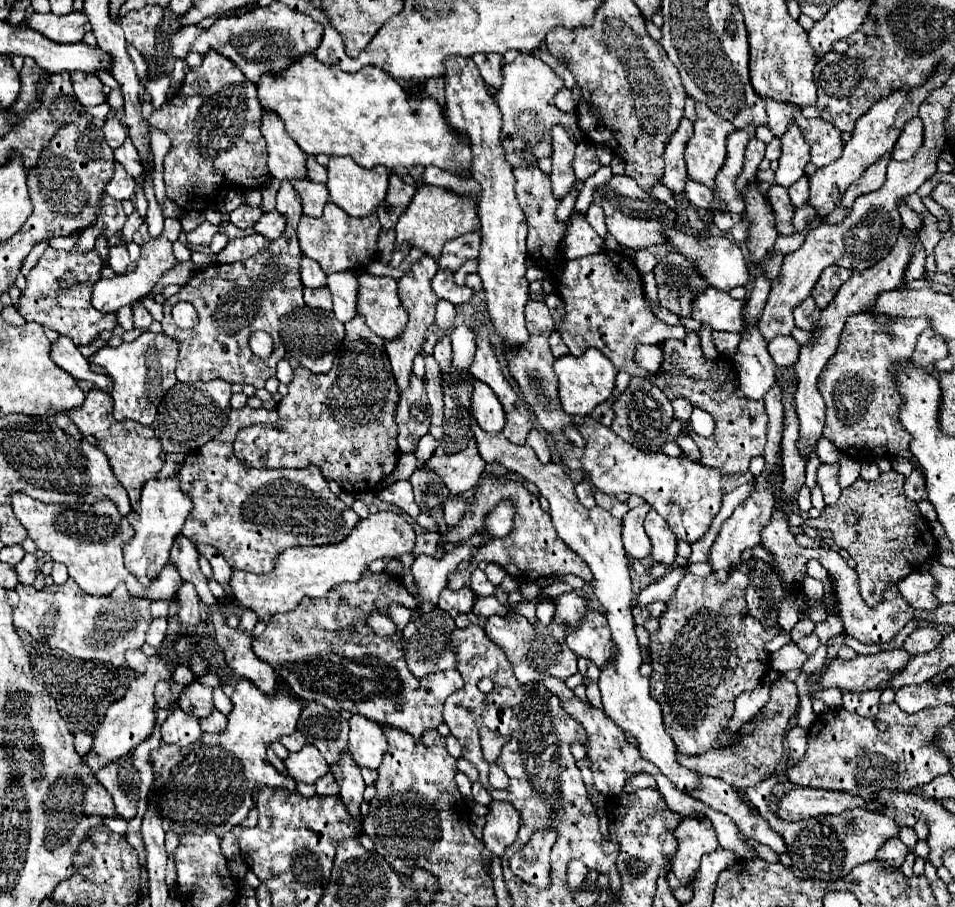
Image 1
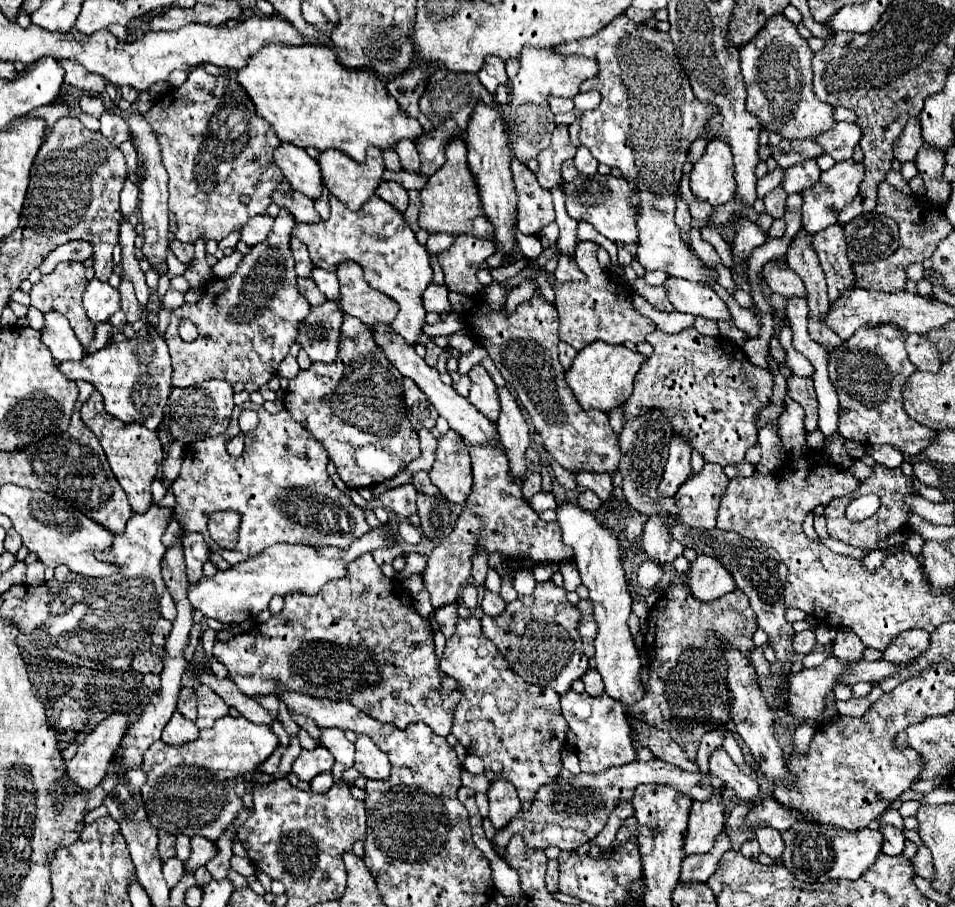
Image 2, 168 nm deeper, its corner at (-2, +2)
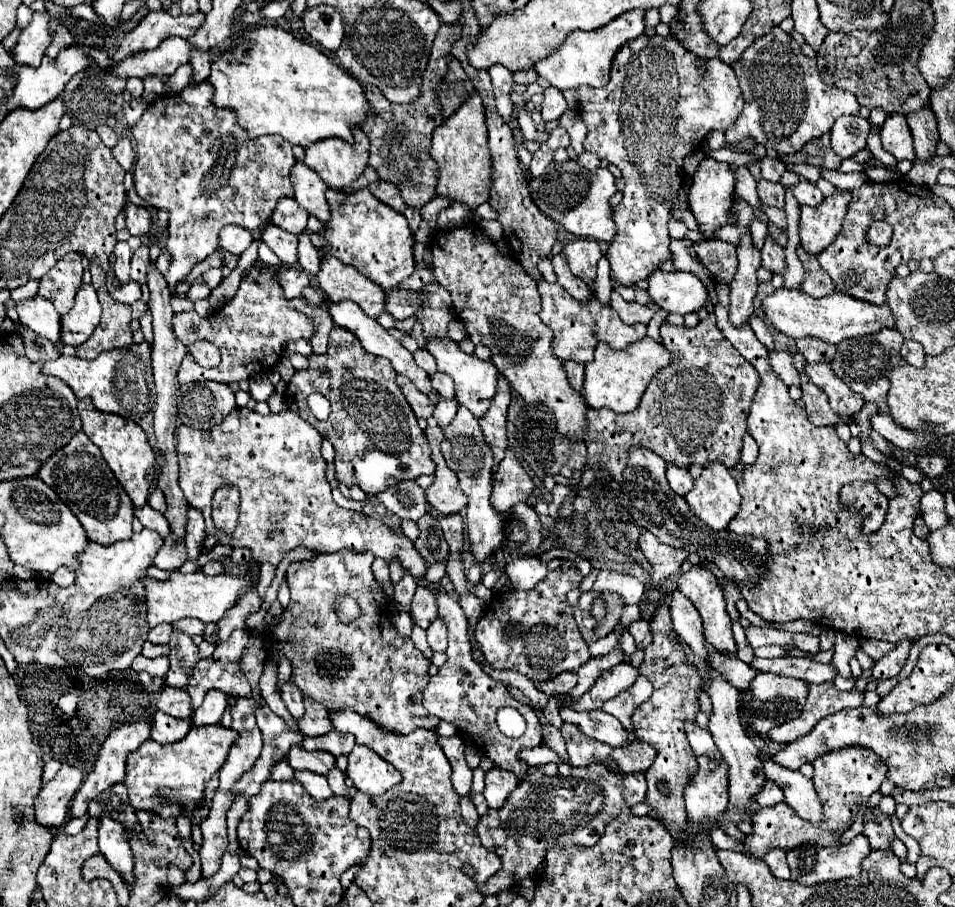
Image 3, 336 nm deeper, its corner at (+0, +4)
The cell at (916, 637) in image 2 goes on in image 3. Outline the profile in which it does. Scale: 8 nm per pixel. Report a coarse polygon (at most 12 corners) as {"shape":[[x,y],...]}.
{"shape":[[899,642],[871,670],[873,680],[895,678],[909,658],[911,642]]}

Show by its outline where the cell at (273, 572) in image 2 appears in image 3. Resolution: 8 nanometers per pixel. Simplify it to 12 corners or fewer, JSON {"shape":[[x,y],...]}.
{"shape":[[247,576],[143,578],[147,626],[219,622]]}

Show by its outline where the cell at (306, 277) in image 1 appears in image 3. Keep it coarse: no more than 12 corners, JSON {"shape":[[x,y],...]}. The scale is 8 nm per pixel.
{"shape":[[273,224],[261,240],[287,264],[297,262],[297,236]]}

